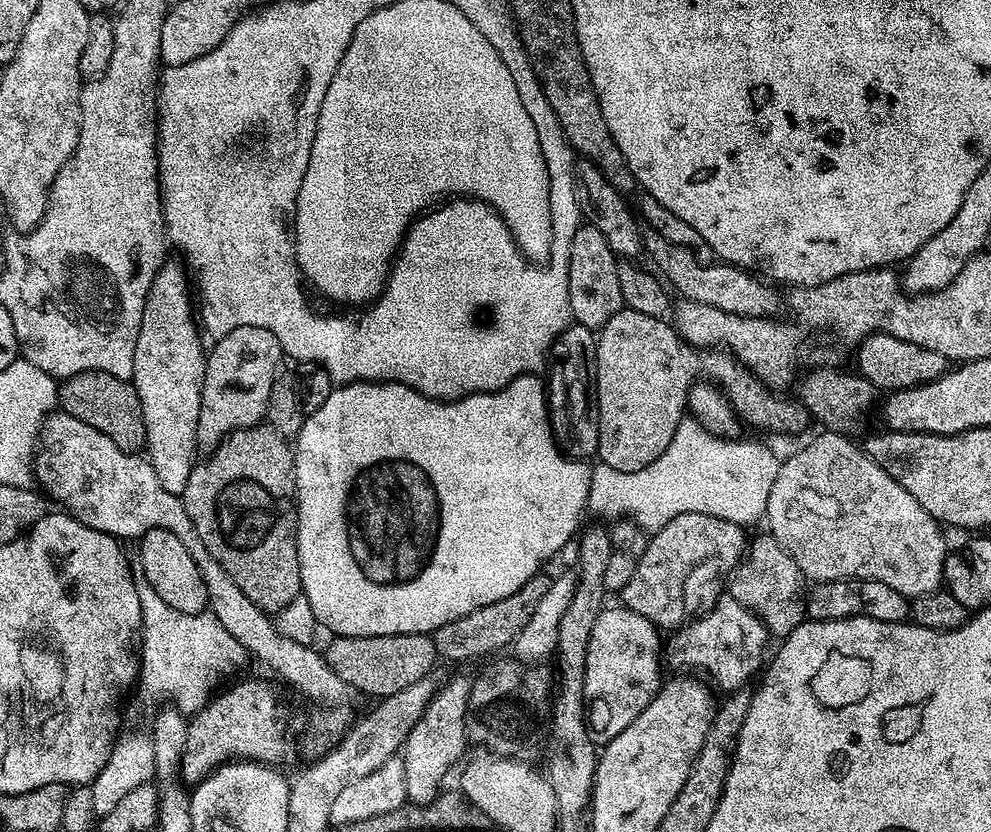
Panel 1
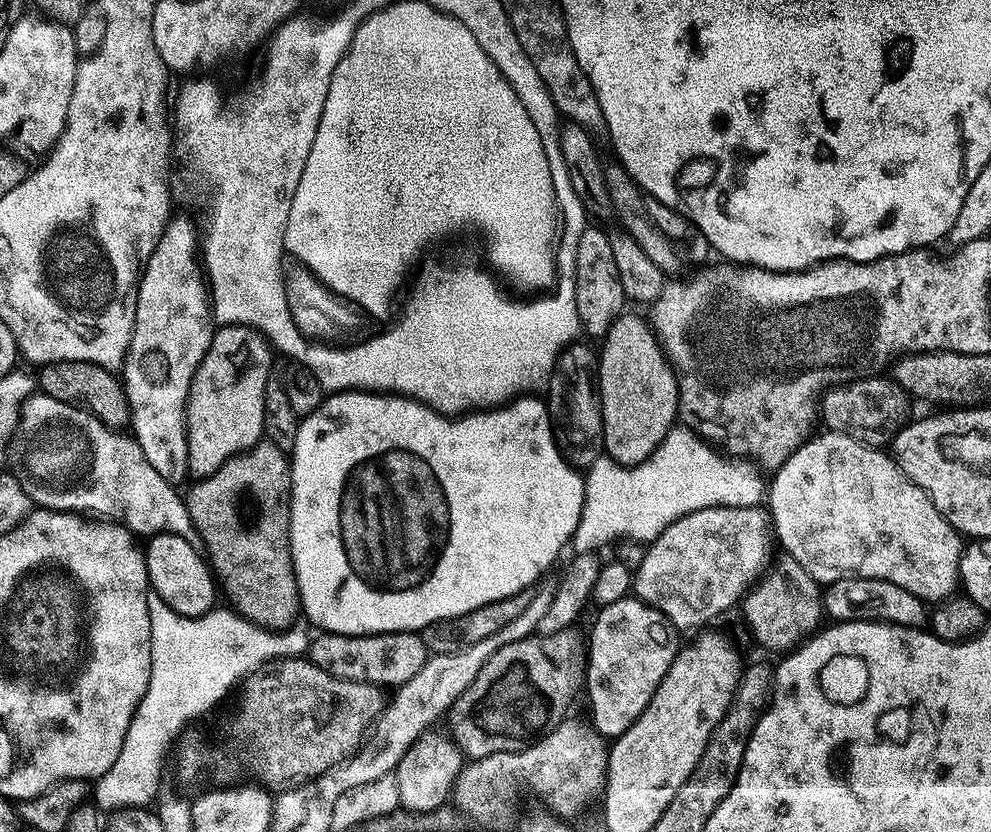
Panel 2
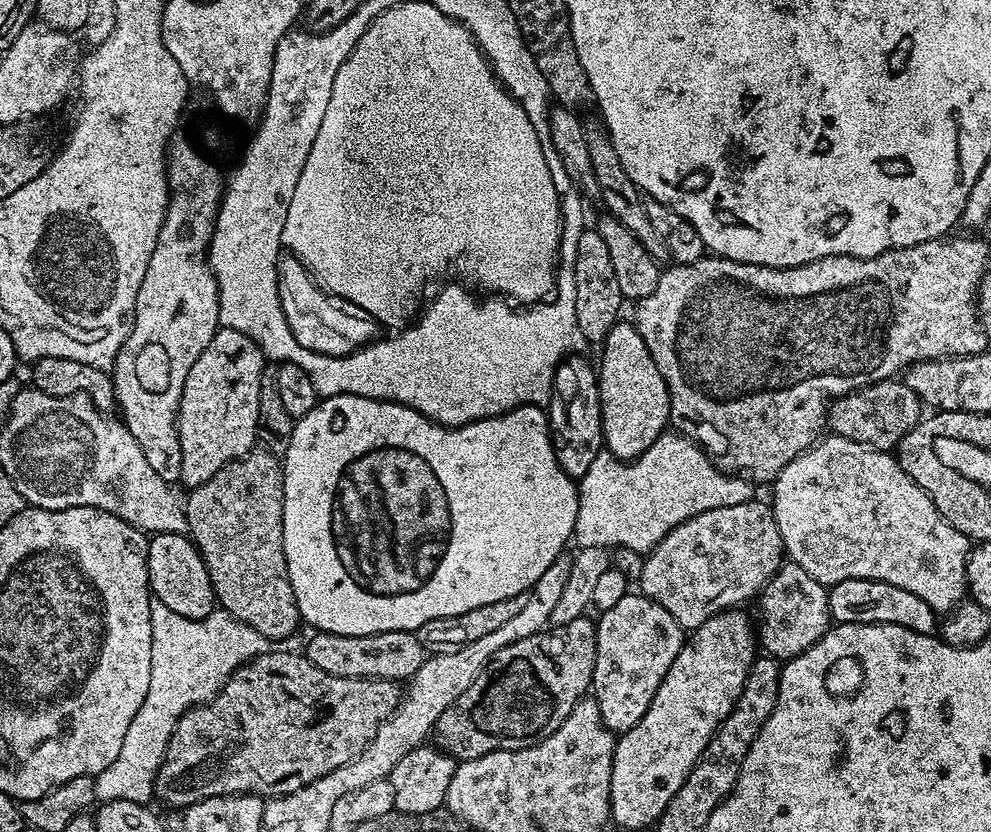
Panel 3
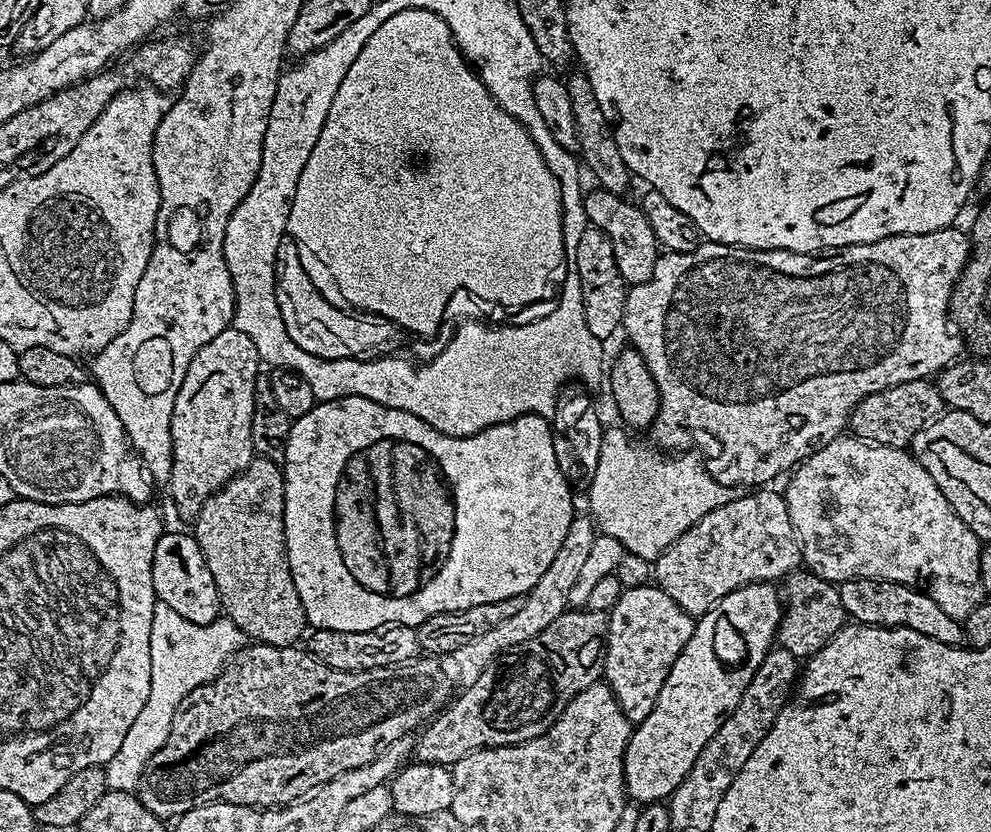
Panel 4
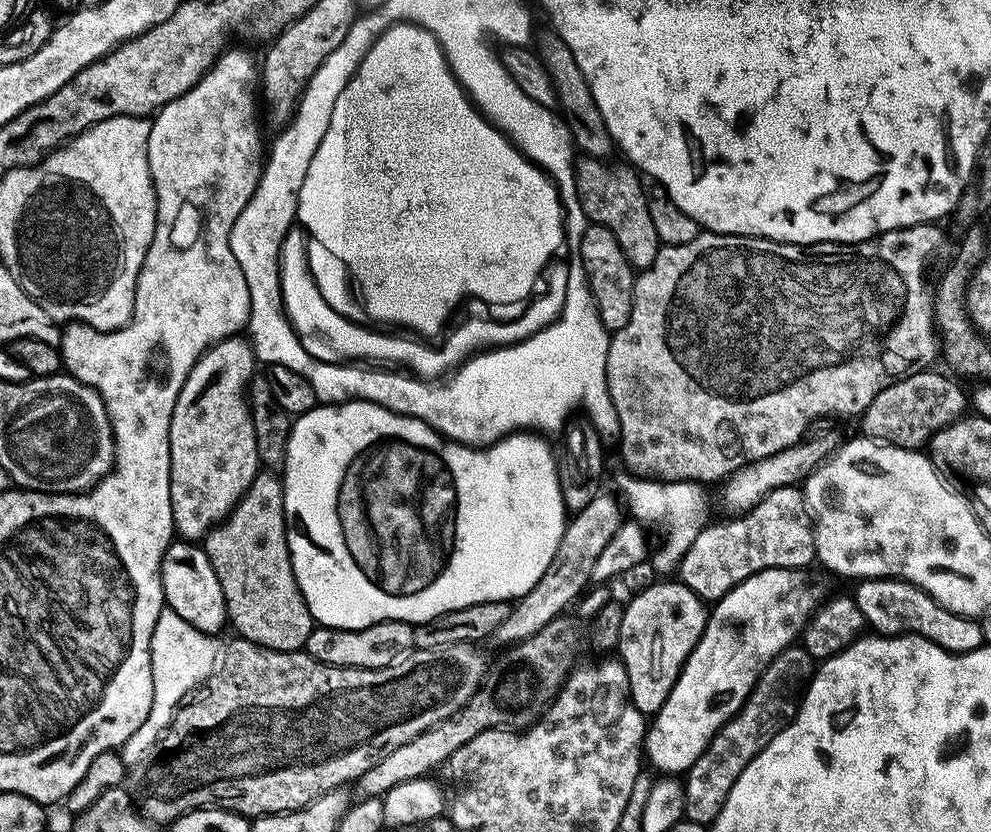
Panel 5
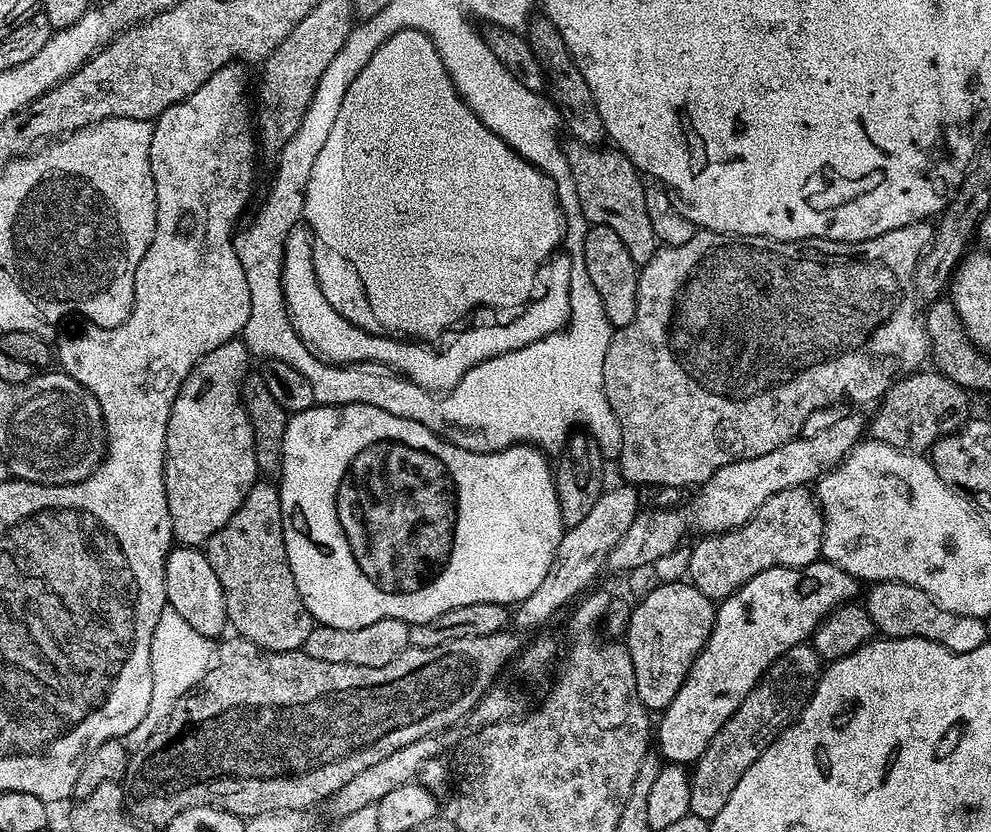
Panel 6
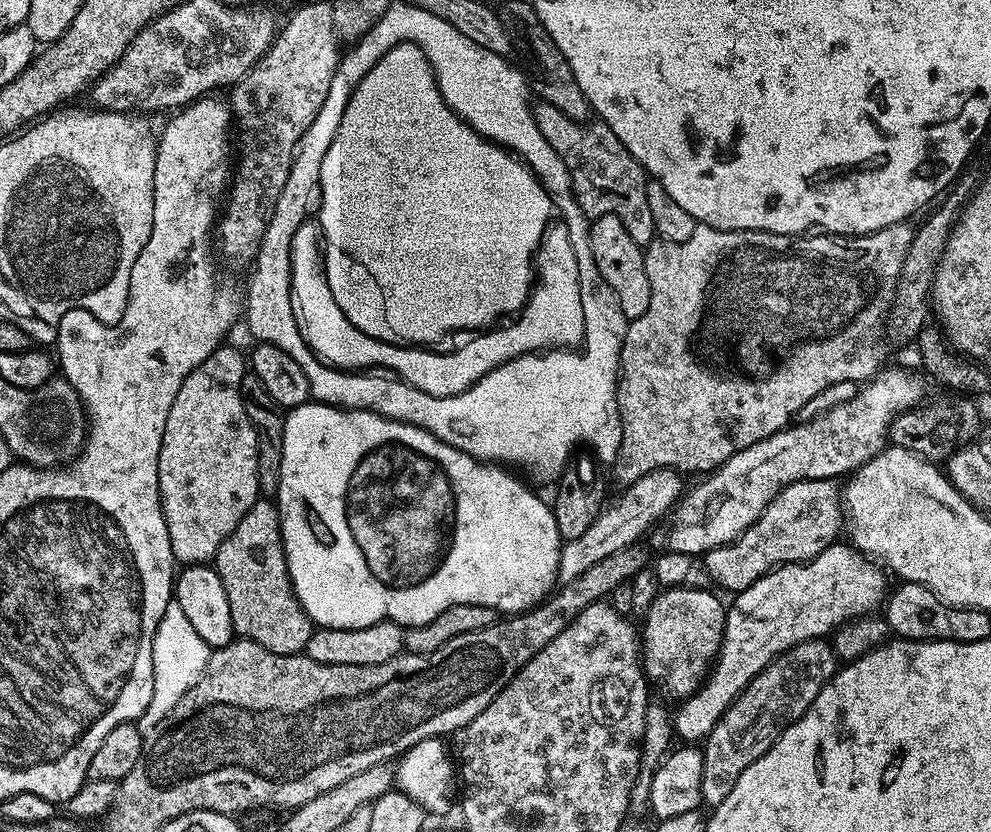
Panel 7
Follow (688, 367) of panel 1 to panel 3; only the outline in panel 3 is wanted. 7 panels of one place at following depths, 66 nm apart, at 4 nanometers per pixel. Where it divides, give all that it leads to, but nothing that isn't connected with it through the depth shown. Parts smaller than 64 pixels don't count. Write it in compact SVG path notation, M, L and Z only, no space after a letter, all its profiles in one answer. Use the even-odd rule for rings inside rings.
M618 322L611 330L610 334L605 338L602 345L602 351L604 351L604 357L601 358L600 364L598 360L598 379L600 381L600 413L602 414L602 422L604 423L604 443L607 451L611 452L613 456L627 462L629 460L635 460L636 457L641 456L645 450L648 449L651 444L656 443L656 439L659 436L665 435L666 429L669 427L672 415L670 414L670 398L672 397L668 392L668 386L666 384L666 378L662 376L662 370L658 370L658 366L654 362L654 358L646 342L639 330L636 329L635 323Z

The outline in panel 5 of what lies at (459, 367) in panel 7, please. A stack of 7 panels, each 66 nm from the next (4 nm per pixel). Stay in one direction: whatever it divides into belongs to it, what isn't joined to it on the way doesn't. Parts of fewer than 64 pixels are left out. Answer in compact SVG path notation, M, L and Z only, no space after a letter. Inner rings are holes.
M294 226L288 231L284 239L284 245L280 247L280 293L284 299L284 313L288 315L288 321L292 324L292 328L296 332L298 339L302 342L302 346L305 350L314 358L327 360L329 362L380 362L376 360L389 360L389 362L392 363L389 365L403 366L409 373L415 374L420 378L443 377L446 373L449 373L452 369L462 364L468 356L479 350L486 350L491 346L517 344L519 340L536 336L538 330L542 330L547 324L553 324L553 322L555 322L556 317L559 316L562 310L562 306L566 302L566 290L570 286L567 263L560 262L559 264L559 262L553 262L549 264L546 269L546 283L543 285L543 288L545 287L544 293L542 293L542 288L539 295L529 299L527 303L523 305L523 308L525 308L521 316L516 316L513 320L464 320L452 333L449 331L447 335L439 341L441 344L435 348L435 346L432 345L435 343L421 342L419 339L413 338L408 334L396 334L400 336L391 336L391 334L388 333L391 331L377 330L372 326L357 324L355 320L347 320L342 314L338 314L338 310L331 308L326 302L326 298L322 298L322 290L318 290L316 279L312 277L312 271L308 265L308 241L309 239L304 229L299 226Z

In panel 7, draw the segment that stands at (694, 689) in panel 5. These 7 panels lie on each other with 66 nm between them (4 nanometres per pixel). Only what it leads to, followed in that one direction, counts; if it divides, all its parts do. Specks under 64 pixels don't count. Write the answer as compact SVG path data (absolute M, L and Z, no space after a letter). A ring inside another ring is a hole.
M833 542L814 559L773 568L746 590L735 593L736 600L724 617L724 637L719 654L704 683L674 712L674 732L684 742L700 742L740 697L740 691L775 656L796 644L818 640L836 631L857 616L875 613L889 591L885 569L847 543Z

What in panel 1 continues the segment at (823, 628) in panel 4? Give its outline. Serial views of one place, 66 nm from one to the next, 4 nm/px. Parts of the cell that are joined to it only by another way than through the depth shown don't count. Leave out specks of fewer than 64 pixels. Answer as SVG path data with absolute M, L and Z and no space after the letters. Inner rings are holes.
M771 534L756 536L753 540L751 537L740 563L730 574L726 592L731 599L749 608L773 637L789 636L806 619L804 571L794 562L790 553L780 547L776 537Z

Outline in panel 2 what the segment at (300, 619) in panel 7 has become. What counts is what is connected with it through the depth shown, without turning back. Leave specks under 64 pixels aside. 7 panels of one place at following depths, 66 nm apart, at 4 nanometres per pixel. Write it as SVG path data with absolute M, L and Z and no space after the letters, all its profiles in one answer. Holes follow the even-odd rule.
M267 438L261 439L259 443L252 448L245 448L242 452L237 452L235 456L229 457L227 461L212 476L206 476L195 481L189 492L186 492L186 503L188 513L192 519L192 525L198 530L198 534L204 543L204 552L206 553L207 563L218 581L219 587L228 595L232 602L231 607L245 620L255 624L258 628L267 628L269 630L288 630L293 627L296 615L301 615L300 591L296 581L296 571L292 565L292 543L290 542L290 510L292 509L292 469L290 467L289 457L278 446L274 446Z

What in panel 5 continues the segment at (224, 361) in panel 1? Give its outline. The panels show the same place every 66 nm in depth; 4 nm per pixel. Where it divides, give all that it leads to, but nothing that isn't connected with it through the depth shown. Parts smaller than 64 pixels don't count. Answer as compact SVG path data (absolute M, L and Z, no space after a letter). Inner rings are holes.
M239 335L219 340L190 370L170 418L170 510L173 529L189 542L207 536L209 529L231 512L250 482L261 471L254 442L248 386L258 368L252 345Z

